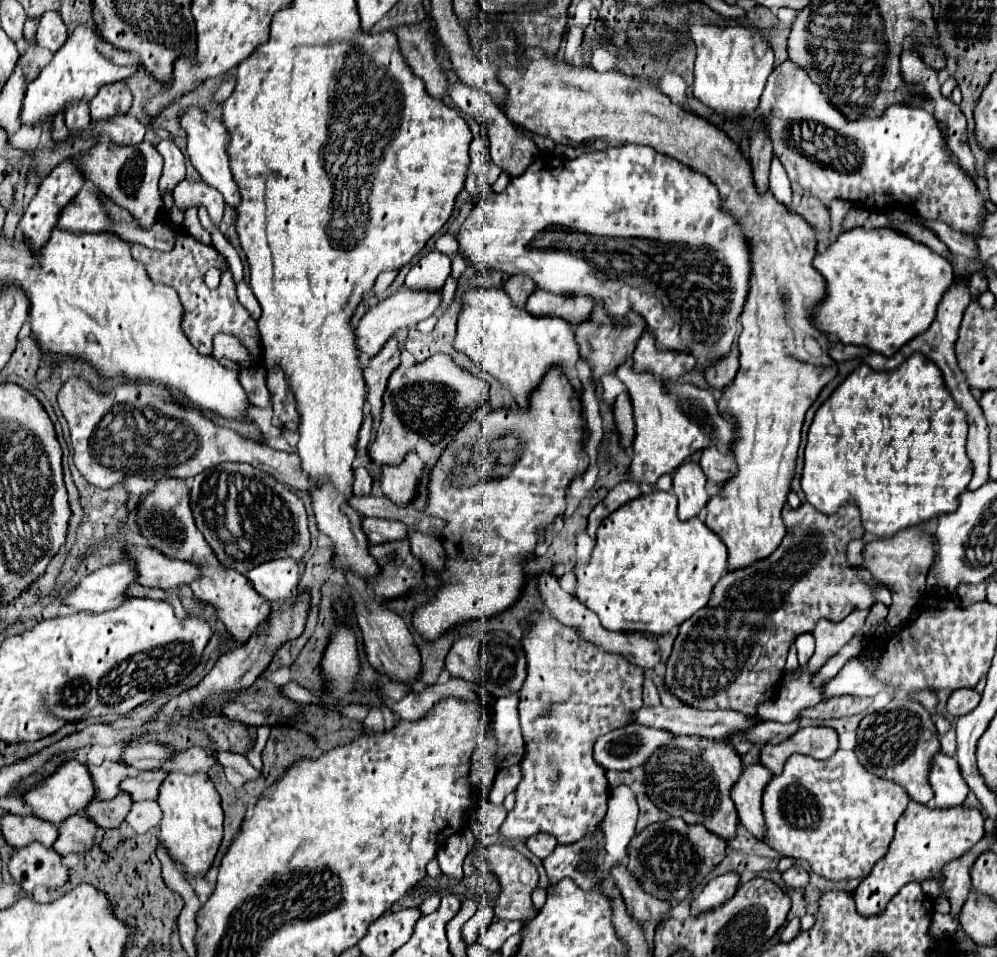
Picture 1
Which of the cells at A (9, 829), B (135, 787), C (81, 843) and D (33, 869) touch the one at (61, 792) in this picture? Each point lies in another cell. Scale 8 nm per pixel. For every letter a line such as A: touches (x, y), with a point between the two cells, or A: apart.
A: touches (45, 820)
B: apart
C: touches (69, 815)
D: apart

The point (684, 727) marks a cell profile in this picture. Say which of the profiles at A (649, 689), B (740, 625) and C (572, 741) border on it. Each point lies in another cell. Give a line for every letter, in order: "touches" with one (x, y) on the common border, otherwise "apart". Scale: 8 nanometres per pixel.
A: touches (651, 705)
B: touches (721, 709)
C: touches (634, 712)

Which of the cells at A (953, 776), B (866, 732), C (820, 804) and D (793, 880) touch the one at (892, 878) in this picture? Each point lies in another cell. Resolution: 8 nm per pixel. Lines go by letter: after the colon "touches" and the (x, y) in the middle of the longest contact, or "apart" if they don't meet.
A: touches (949, 807)
B: touches (918, 802)
C: touches (891, 841)
D: apart

